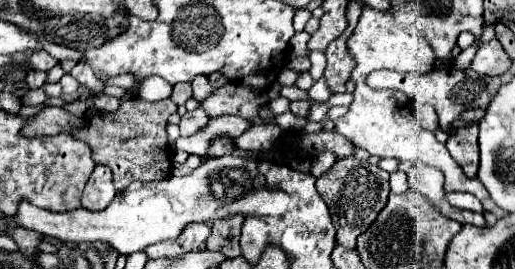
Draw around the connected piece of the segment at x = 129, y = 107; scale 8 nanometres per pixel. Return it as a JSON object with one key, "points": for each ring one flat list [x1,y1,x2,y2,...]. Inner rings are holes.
{"points":[[139,97,125,99,115,111,115,119,91,119,89,127,75,135,83,139,91,151,93,161,111,167,117,193,123,191,133,181,155,181,165,179,171,169,171,151,167,141,167,119,177,111,177,105,171,99,163,101,143,101]]}

